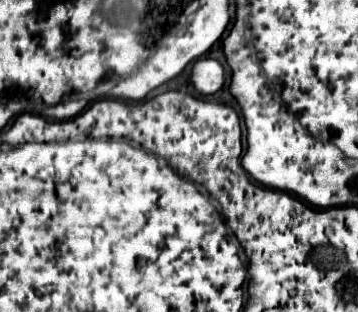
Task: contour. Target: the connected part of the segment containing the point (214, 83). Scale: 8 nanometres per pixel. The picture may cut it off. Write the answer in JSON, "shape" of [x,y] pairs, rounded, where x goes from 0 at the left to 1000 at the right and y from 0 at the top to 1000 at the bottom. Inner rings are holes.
{"shape":[[[561,186],[539,212],[539,269],[561,301],[601,301],[628,269],[628,224],[595,186]]]}

